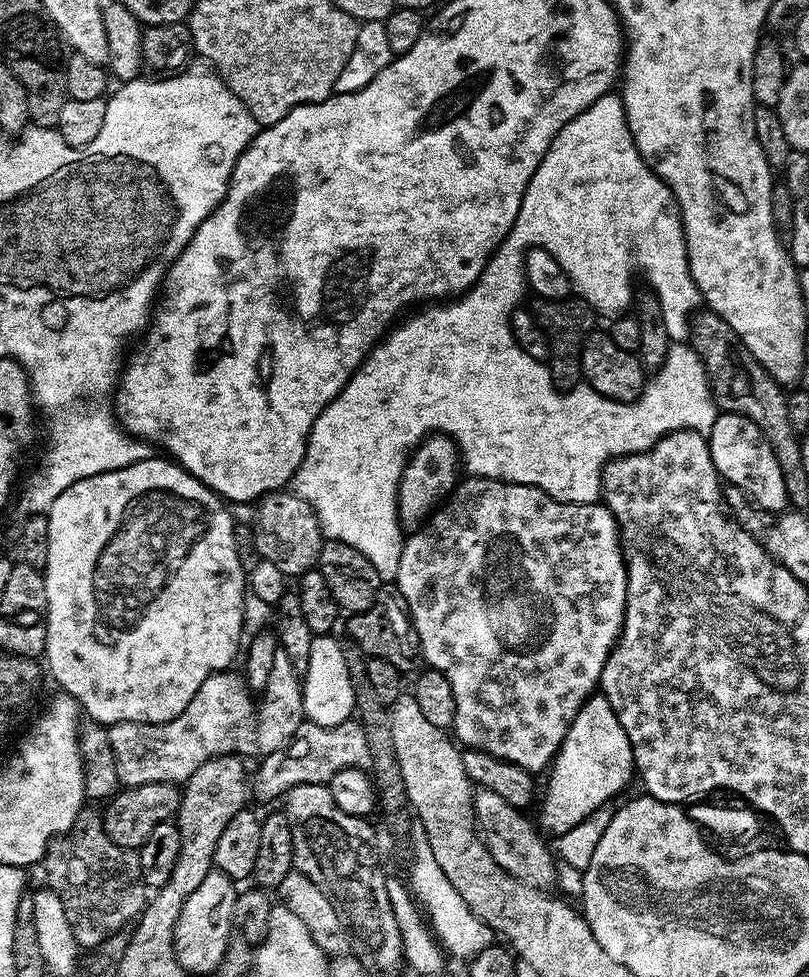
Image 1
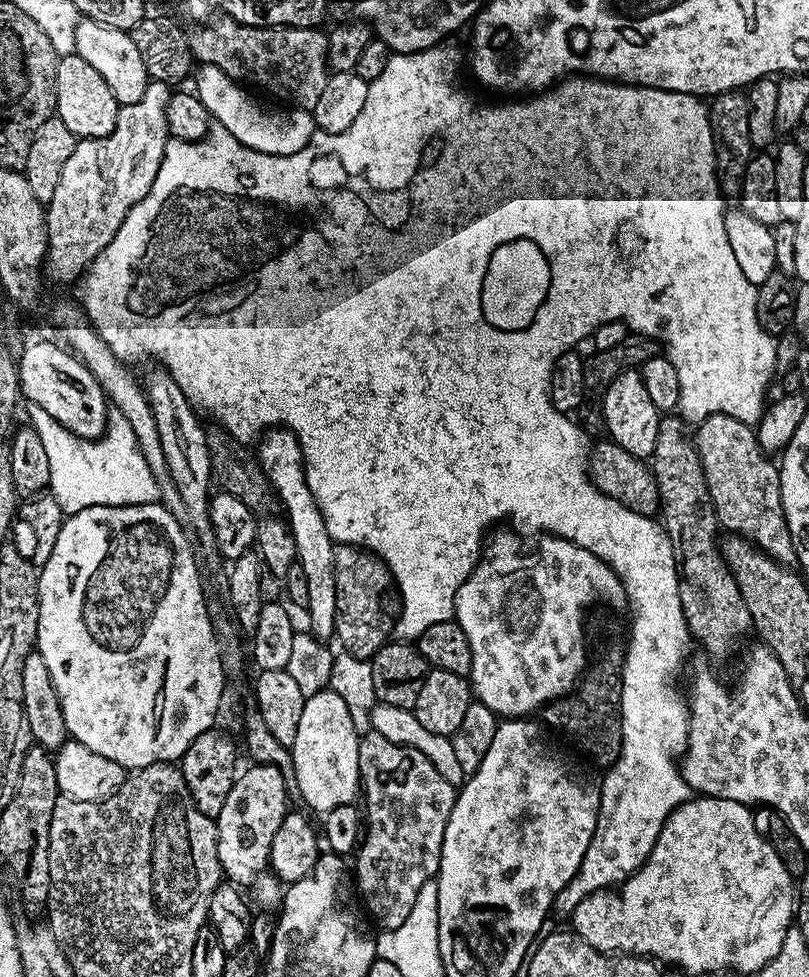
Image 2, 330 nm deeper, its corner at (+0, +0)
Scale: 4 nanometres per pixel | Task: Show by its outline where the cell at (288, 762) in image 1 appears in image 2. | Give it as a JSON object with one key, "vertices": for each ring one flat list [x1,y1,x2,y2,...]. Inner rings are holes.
{"vertices":[[369,731,361,735,358,746,358,766,360,767,360,783,362,800,368,803,366,808,366,828,372,831,372,840,376,844,389,844,392,848,401,848,404,852,363,852,357,851,354,856,354,884,359,895,366,901,367,911,372,911,371,919,381,925,381,929,397,928,410,914,412,901,416,899,418,890,427,880,433,879,440,871,442,858,442,842,446,834,446,822,450,818,450,810,456,804,457,785,446,782,438,770,418,750,405,744,390,742,390,738,382,738,382,734]]}

